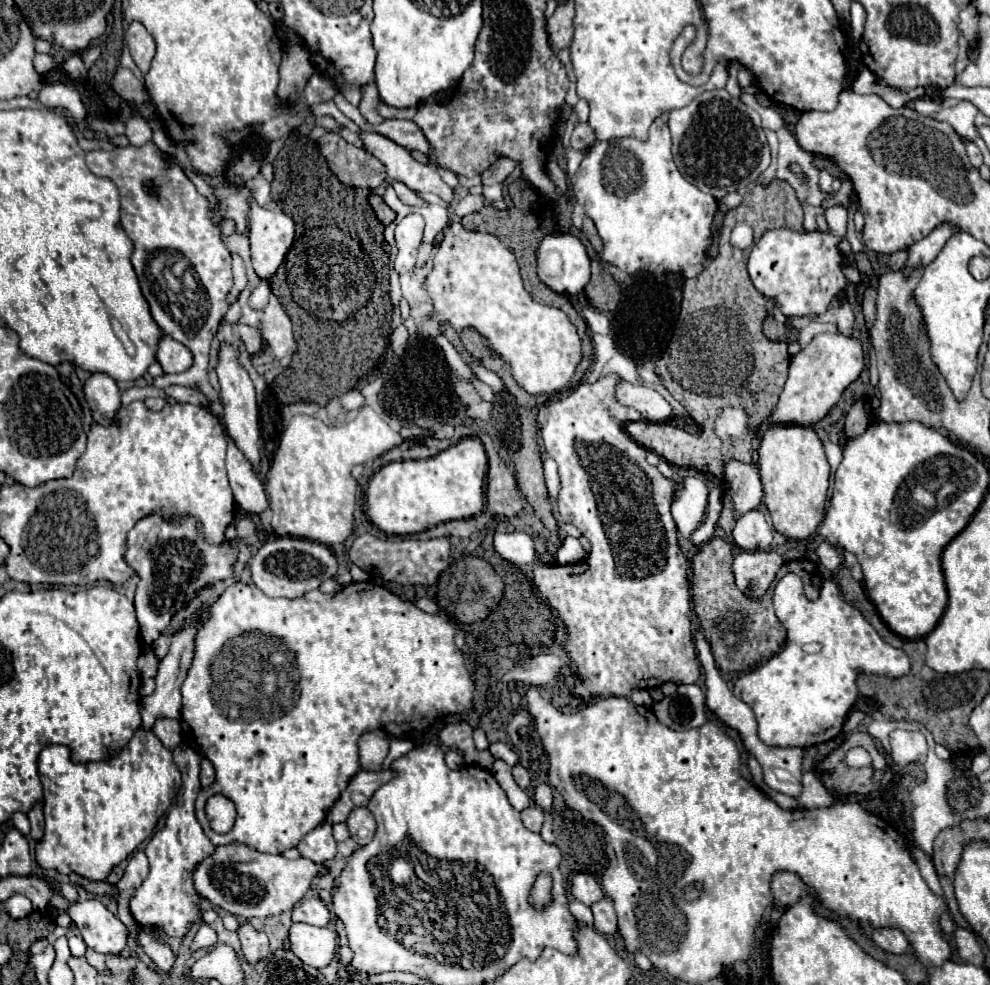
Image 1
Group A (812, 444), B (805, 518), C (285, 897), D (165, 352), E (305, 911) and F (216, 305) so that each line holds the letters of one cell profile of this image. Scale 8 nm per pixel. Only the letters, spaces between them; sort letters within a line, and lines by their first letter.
A B
C
D
E
F

